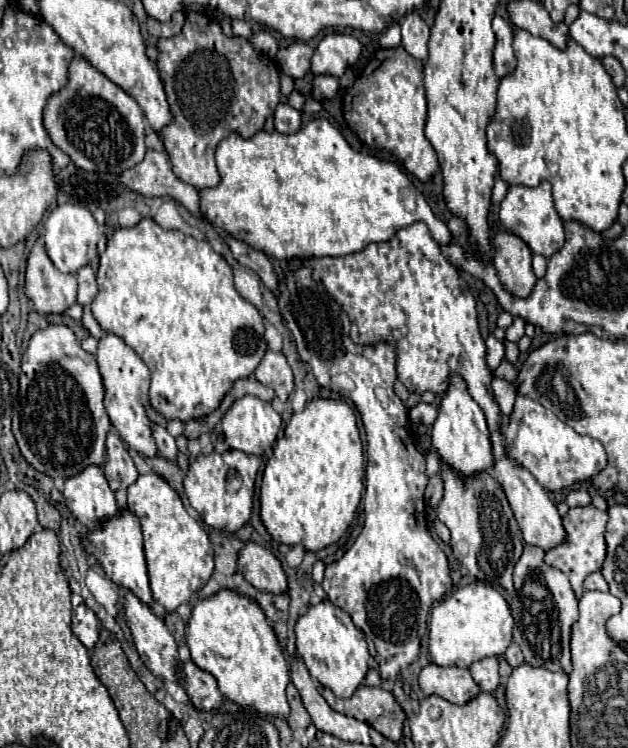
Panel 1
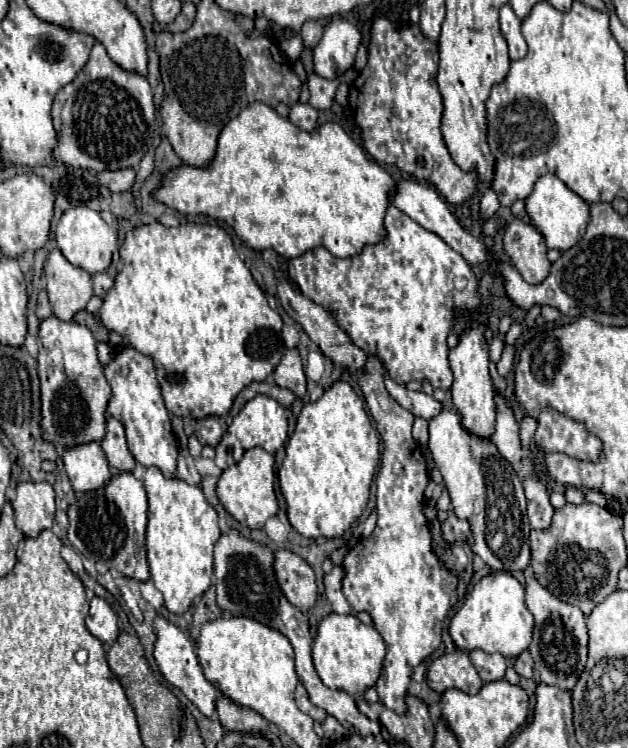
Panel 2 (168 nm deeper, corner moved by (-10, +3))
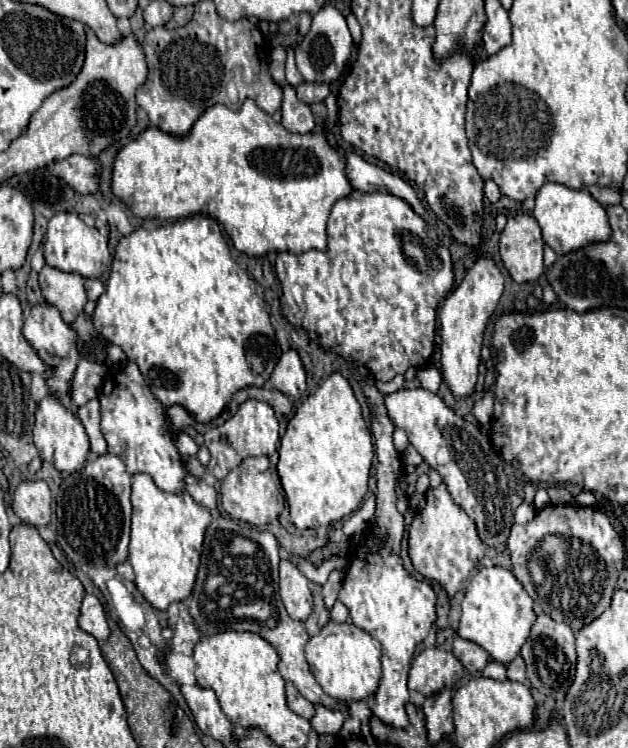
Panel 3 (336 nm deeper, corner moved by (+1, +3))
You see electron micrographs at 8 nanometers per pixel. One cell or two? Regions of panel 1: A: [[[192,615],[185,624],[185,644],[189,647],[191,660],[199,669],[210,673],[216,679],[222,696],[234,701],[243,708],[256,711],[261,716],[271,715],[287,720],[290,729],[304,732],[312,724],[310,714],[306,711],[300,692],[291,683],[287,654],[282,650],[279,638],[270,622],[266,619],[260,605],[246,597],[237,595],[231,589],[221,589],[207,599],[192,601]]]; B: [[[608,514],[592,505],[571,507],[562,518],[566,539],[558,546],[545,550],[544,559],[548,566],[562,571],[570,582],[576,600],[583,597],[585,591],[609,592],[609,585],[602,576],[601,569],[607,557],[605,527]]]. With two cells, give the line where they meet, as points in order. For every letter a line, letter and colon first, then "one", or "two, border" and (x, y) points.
A: two, border (290, 681), (284, 689), (290, 710), (287, 720)
B: two, border (600, 572), (592, 572), (585, 578), (583, 582), (585, 590)

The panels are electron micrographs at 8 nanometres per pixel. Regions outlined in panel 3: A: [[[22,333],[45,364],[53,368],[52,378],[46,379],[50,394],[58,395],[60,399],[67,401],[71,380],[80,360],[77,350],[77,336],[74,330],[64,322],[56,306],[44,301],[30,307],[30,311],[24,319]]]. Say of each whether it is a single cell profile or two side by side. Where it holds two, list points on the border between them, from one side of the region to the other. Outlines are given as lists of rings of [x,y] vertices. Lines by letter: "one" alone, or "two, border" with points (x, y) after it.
A: one

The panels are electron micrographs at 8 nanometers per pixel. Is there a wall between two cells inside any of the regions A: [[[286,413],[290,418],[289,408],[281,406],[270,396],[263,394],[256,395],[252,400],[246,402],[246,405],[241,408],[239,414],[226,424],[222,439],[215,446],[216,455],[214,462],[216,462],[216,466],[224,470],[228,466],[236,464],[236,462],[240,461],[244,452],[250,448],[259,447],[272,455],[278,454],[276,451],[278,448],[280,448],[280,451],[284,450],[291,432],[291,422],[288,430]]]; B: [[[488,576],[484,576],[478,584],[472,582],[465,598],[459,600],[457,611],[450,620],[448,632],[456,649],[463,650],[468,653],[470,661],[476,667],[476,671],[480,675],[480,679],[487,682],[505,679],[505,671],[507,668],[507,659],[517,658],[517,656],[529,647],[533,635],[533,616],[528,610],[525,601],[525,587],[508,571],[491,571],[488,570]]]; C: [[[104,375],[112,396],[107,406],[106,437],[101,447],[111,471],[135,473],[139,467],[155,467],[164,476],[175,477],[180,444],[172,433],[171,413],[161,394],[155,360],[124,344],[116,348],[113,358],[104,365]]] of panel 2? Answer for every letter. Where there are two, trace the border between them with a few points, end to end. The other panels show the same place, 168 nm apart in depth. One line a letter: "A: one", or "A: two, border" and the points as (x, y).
A: one
B: two, border (468, 653), (472, 649), (479, 648), (488, 653), (501, 653), (506, 659)
C: two, border (108, 416), (113, 416), (123, 427), (127, 448), (138, 467)

